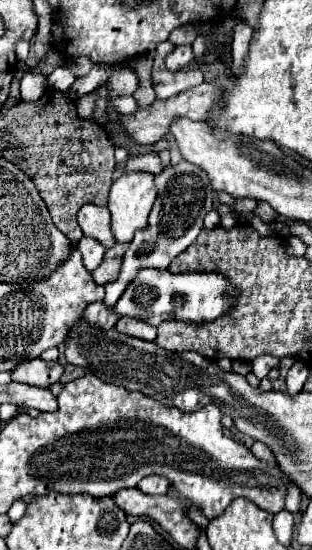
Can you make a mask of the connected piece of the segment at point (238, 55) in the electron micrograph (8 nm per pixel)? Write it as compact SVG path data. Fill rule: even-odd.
M241 22L235 26L235 34L233 34L233 44L231 44L231 52L233 52L233 74L241 76L245 72L243 62L247 60L247 50L249 50L249 40L251 40L251 26Z

